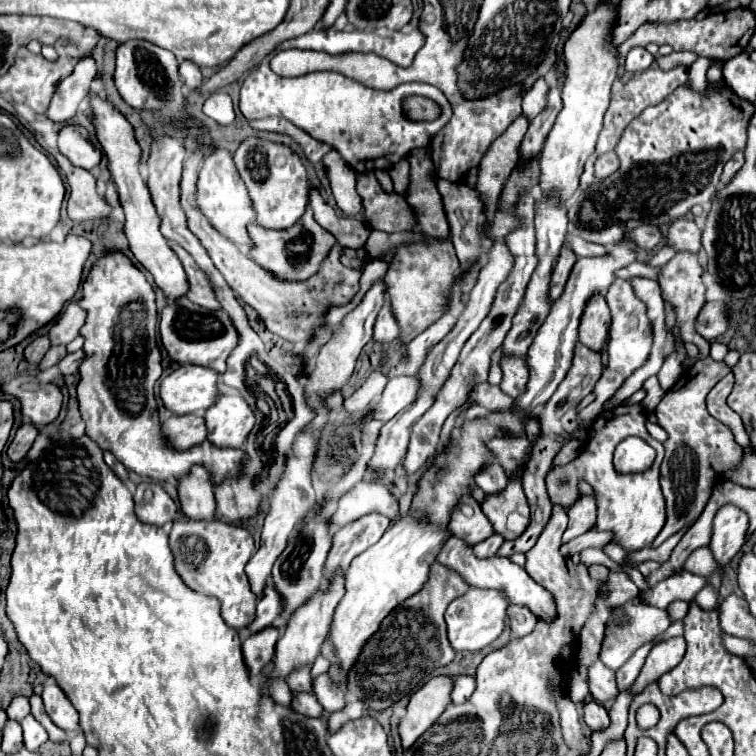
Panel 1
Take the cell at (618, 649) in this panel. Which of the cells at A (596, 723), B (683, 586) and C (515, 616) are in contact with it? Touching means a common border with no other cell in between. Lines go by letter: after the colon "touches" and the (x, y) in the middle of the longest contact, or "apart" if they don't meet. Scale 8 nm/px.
A: apart
B: touches (651, 604)
C: apart

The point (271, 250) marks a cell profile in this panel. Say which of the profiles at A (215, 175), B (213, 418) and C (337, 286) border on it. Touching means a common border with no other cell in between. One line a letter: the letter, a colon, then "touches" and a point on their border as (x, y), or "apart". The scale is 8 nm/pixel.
A: touches (248, 235)
B: apart
C: touches (288, 280)

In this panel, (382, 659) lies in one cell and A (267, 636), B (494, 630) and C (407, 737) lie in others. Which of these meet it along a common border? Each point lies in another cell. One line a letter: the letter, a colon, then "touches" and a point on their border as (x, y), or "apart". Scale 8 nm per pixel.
A: apart
B: touches (445, 620)
C: touches (422, 685)

